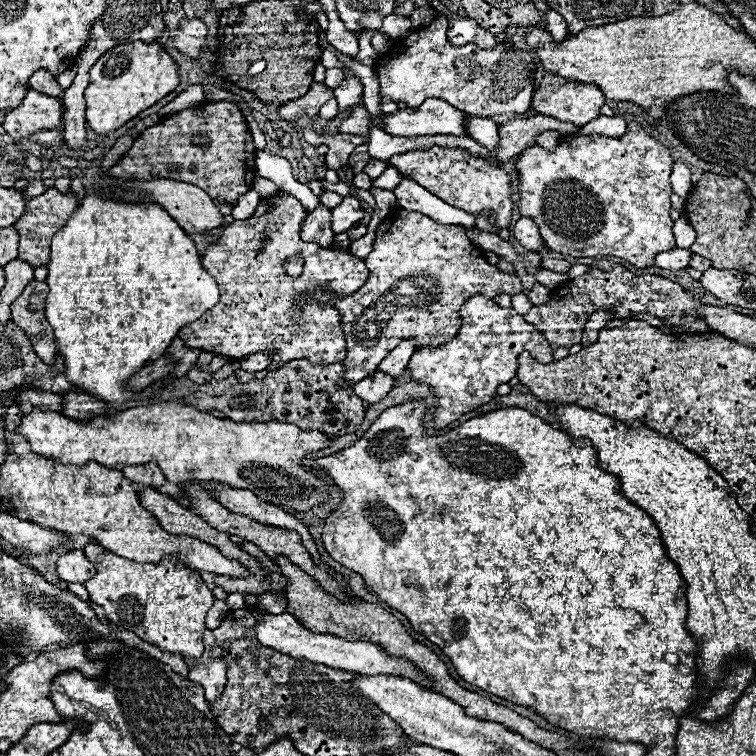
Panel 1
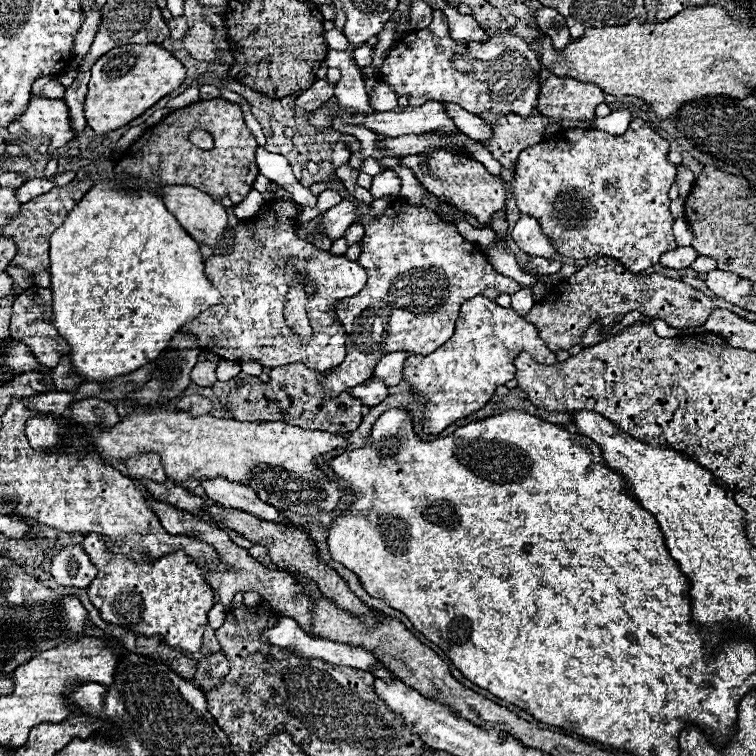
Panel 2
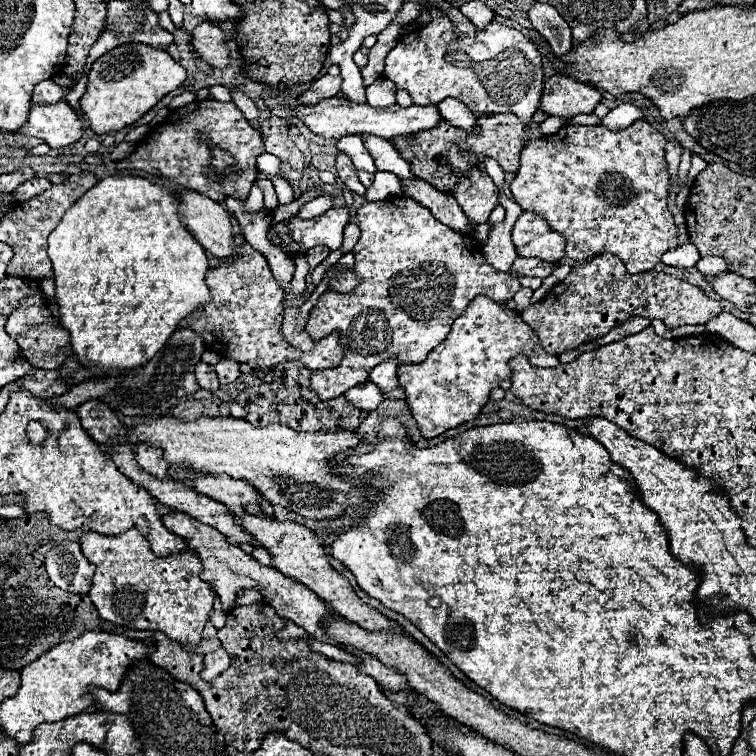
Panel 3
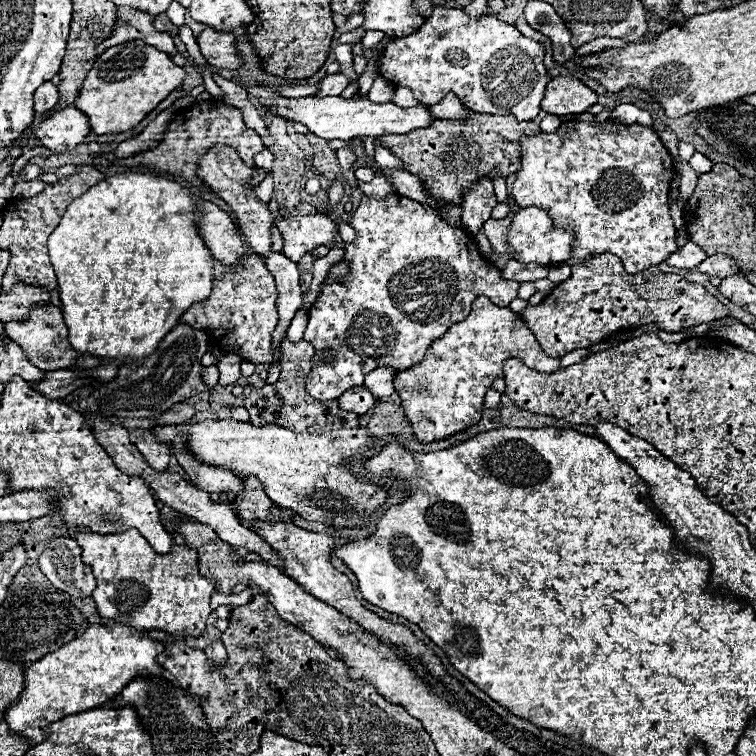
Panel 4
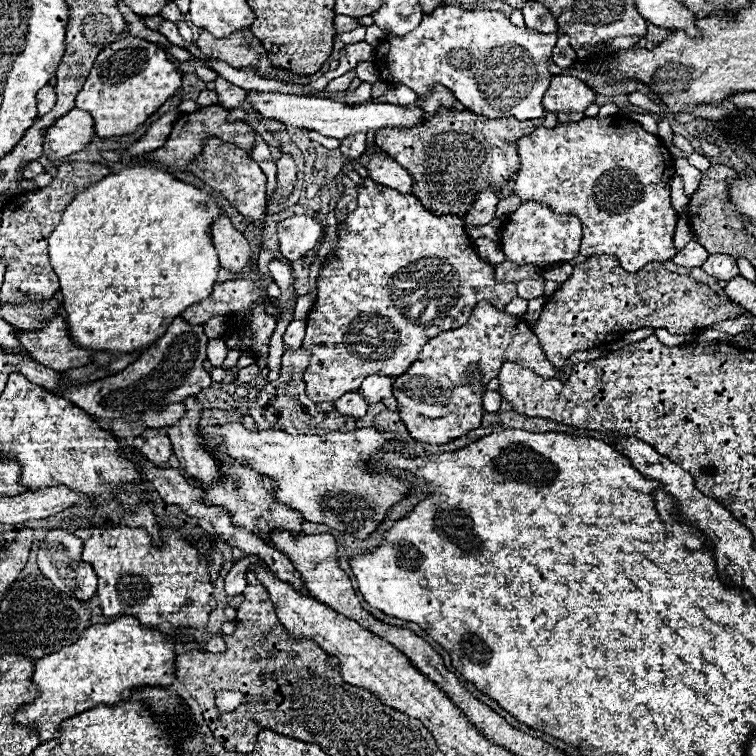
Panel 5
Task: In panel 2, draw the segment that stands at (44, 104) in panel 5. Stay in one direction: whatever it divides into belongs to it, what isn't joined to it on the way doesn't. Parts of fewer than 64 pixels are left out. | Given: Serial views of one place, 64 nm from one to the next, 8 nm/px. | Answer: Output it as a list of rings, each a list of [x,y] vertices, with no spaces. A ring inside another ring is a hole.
[[[40,76],[32,82],[32,94],[34,96],[46,96],[46,98],[62,98],[66,86],[58,82],[56,76]]]

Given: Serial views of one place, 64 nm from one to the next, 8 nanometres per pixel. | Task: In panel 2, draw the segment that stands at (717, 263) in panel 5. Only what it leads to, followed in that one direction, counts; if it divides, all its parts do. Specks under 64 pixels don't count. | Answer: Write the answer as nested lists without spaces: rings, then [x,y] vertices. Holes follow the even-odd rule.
[[[698,256],[698,258],[694,260],[694,264],[690,264],[690,268],[696,270],[696,272],[710,272],[710,270],[714,270],[716,266],[718,266],[716,260],[712,260],[712,258],[708,258],[708,256]]]

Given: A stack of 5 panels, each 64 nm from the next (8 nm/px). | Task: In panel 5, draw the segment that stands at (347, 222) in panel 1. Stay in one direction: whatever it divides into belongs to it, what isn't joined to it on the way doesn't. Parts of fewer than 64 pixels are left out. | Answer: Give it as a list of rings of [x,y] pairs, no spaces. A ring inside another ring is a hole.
[[[292,216],[278,222],[278,244],[282,258],[296,262],[324,240],[324,226],[312,216]]]

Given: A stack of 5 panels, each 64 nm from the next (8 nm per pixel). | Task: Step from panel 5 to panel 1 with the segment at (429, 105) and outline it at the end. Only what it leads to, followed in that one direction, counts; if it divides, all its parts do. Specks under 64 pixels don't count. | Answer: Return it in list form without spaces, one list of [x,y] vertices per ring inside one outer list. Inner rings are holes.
[[[468,116],[466,124],[468,124],[470,138],[474,138],[480,146],[488,148],[490,152],[496,150],[496,146],[498,146],[498,124],[494,120]]]

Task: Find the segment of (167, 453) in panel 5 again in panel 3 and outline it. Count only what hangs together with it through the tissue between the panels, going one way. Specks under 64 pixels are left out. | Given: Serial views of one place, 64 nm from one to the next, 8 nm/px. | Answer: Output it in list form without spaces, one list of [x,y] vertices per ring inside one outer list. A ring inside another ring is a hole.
[[[138,444],[136,446],[136,462],[144,472],[158,476],[158,480],[166,478],[168,464],[166,464],[160,448],[150,448],[148,444]]]

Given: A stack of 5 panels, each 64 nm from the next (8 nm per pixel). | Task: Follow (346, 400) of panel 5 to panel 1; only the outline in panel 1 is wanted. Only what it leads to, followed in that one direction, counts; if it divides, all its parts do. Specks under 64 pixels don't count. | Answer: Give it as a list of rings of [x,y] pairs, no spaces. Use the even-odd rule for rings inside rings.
[[[374,372],[370,376],[366,376],[364,380],[354,384],[354,392],[356,396],[362,396],[364,402],[380,402],[382,398],[386,398],[386,394],[392,390],[394,386],[394,378],[384,374],[384,372]]]

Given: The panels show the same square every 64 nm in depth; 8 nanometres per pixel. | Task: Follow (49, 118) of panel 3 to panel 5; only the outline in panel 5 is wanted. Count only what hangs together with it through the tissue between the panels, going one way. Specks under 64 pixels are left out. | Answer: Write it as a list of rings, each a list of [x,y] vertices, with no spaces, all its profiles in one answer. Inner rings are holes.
[[[72,108],[64,116],[60,116],[50,128],[46,128],[44,152],[50,160],[60,160],[86,148],[92,136],[94,136],[92,116],[80,108]]]

